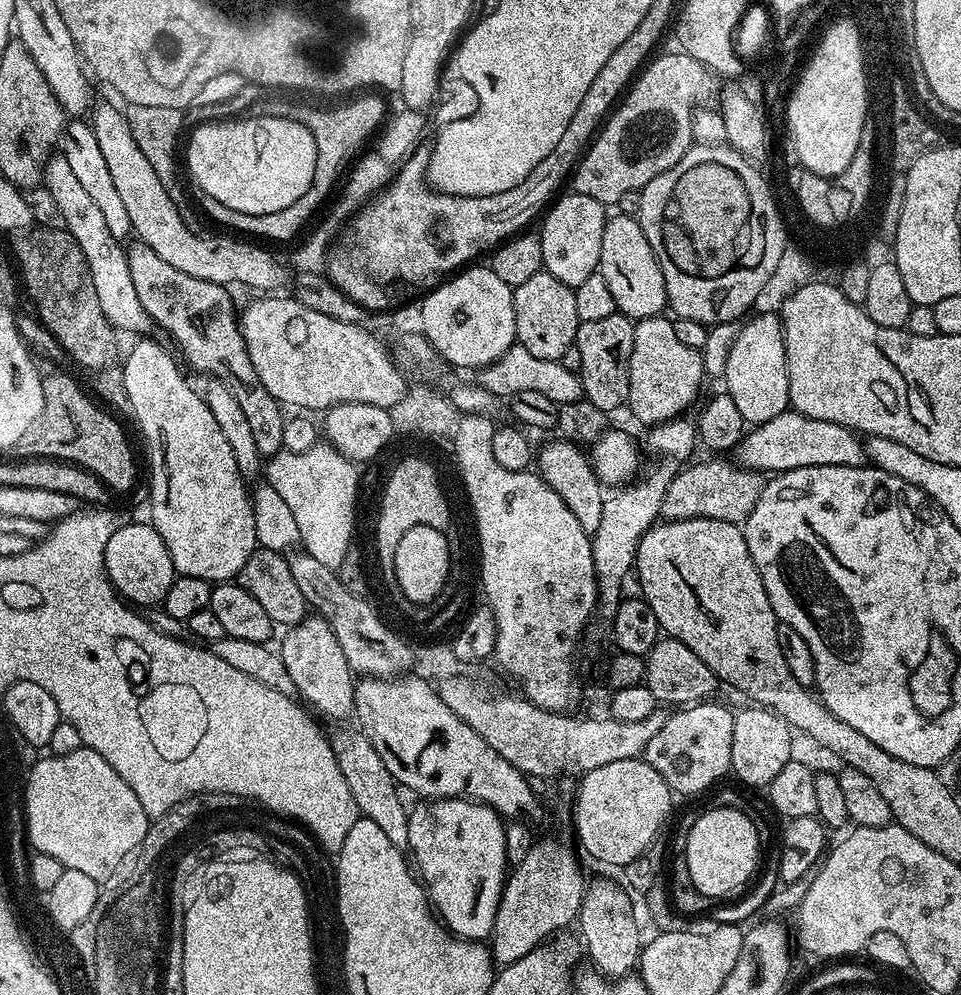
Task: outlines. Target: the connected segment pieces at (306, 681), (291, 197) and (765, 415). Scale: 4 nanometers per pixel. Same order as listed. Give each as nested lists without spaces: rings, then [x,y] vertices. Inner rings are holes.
[[[308,614],[299,624],[291,625],[285,632],[288,633],[285,634],[280,646],[278,645],[278,653],[294,682],[295,695],[317,717],[320,715],[328,720],[347,721],[344,719],[347,716],[349,719],[354,712],[357,681],[354,679],[351,666],[342,654],[342,646],[338,646],[338,638],[334,638],[334,630],[322,617]]]
[[[249,115],[242,120],[227,120],[221,124],[209,122],[199,124],[191,129],[192,137],[188,140],[188,172],[192,175],[192,180],[201,189],[203,195],[210,198],[218,198],[218,202],[222,202],[222,206],[229,213],[239,213],[242,217],[261,216],[262,214],[275,214],[286,210],[286,206],[290,206],[294,202],[298,202],[298,198],[302,198],[302,194],[306,194],[306,190],[311,186],[314,178],[314,166],[316,165],[316,143],[314,142],[314,134],[299,119],[285,122],[285,120],[263,120],[262,118],[254,118]]]
[[[775,311],[764,312],[750,319],[743,321],[744,328],[742,324],[734,338],[734,346],[730,346],[722,383],[728,396],[738,405],[745,425],[755,426],[778,418],[778,414],[789,411],[790,405],[784,328],[780,325],[779,315]]]

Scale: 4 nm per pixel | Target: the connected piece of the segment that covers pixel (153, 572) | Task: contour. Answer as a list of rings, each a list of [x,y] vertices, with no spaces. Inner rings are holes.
[[[129,522],[122,530],[110,534],[104,551],[104,570],[112,587],[132,606],[159,605],[178,575],[174,562],[170,562],[170,550],[166,550],[158,530],[148,522]]]

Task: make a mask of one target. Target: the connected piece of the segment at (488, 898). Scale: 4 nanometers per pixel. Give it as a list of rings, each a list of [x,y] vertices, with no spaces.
[[[428,798],[407,815],[407,851],[414,864],[416,859],[415,867],[431,907],[452,935],[462,940],[487,941],[506,879],[505,821],[485,804],[463,798]]]

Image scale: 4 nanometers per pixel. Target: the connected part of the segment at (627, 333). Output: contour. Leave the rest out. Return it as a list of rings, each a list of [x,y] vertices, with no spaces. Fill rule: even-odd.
[[[620,312],[610,314],[598,322],[580,322],[576,331],[576,347],[582,358],[579,370],[584,387],[583,399],[589,400],[598,410],[615,414],[627,405],[630,394],[630,354],[634,350],[635,323]]]

